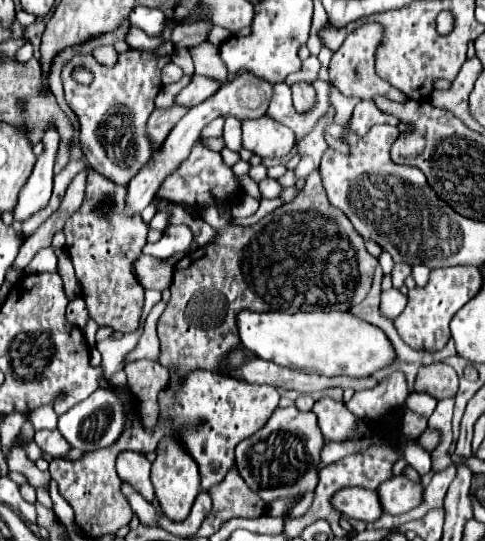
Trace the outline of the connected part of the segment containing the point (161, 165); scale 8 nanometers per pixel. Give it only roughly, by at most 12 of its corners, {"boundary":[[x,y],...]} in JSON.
{"boundary":[[243,71],[191,107],[161,153],[127,187],[129,215],[153,201],[161,181],[217,117],[267,115],[273,83]]}

